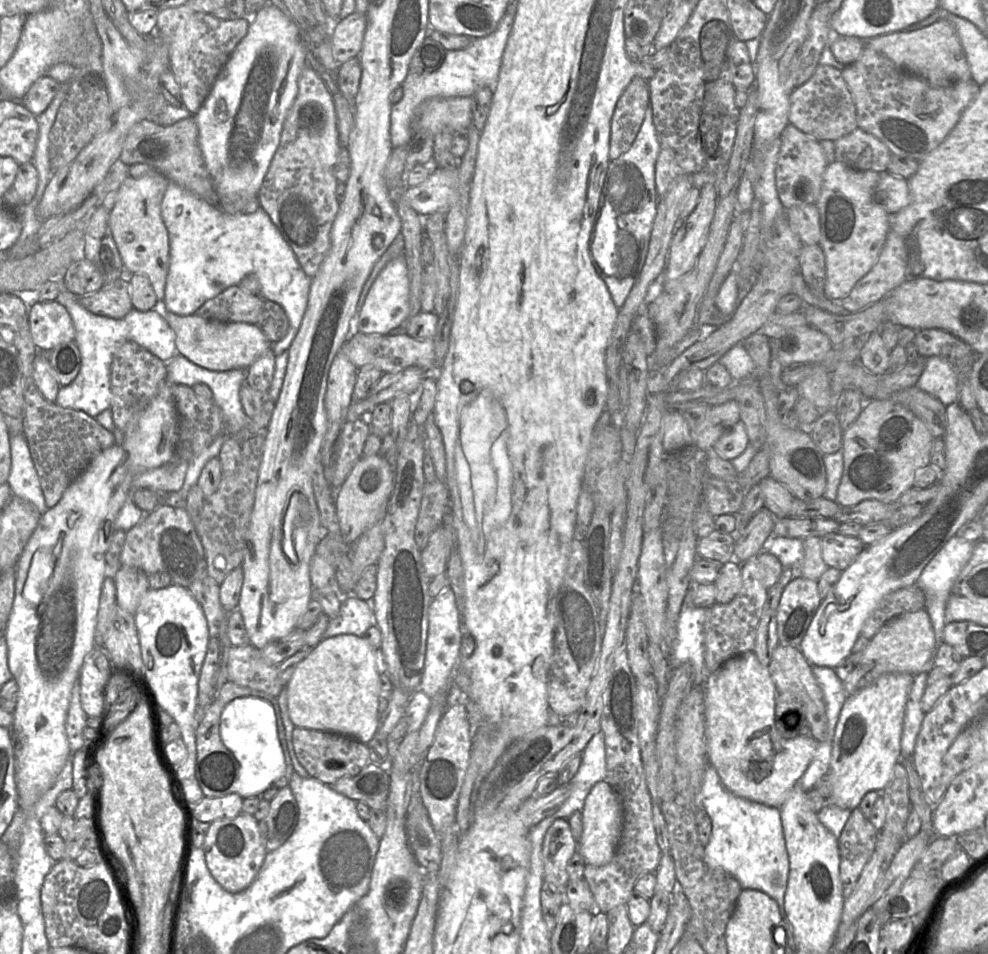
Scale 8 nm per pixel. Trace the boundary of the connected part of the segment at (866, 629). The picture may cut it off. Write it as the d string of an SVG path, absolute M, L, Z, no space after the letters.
M915 583L886 595L864 622L860 637L872 639L891 619L908 612L925 609L925 595Z

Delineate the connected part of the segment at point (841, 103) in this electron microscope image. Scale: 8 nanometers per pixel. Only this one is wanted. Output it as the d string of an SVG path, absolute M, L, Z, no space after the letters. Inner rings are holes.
M818 64L811 77L790 96L789 123L816 140L835 141L858 128L851 92L840 70Z

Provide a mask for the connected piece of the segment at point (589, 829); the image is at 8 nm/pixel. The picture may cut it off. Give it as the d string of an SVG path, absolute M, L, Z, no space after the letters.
M603 780L592 787L585 799L581 815L583 832L578 841L577 851L584 858L587 865L606 865L615 854L623 823L622 804L615 790L608 782Z

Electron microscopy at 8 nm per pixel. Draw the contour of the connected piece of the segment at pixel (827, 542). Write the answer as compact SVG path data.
M831 533L821 537L821 554L828 567L845 571L866 545L858 538Z

